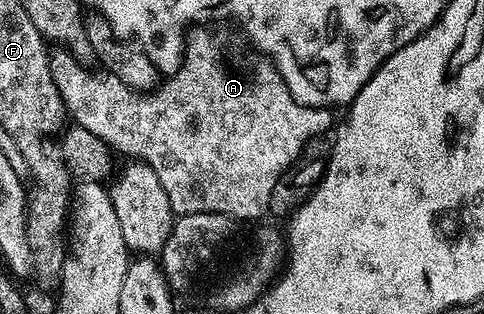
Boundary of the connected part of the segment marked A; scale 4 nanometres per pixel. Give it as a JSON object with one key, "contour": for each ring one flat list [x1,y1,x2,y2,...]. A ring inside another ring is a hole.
{"contour":[[196,25,187,32,186,42,182,47,182,62,176,71,176,76,169,83,161,82,155,89,137,89,126,85,118,77,109,75,103,69,87,71,85,64,77,59,67,49,56,49,49,54,50,71,54,77,54,83,58,85,58,93,64,102,65,112,70,116,71,122,84,129,88,129,98,138,108,143,113,152,128,155,124,157,135,157,141,163,148,163,154,173,158,173,158,181,162,189,166,189,166,197,170,197,170,205,177,216,189,215,190,213,218,213,219,215,230,215,233,220,256,219,260,214,268,211,270,193,274,193,274,181,282,177,284,170,300,156,304,146,314,138,323,136,328,126,331,128,333,112,327,107,308,107,305,103,292,96,283,75,278,73,275,62,267,54,261,53,251,46,246,45,243,34,231,31,228,27,208,27,212,25]]}

